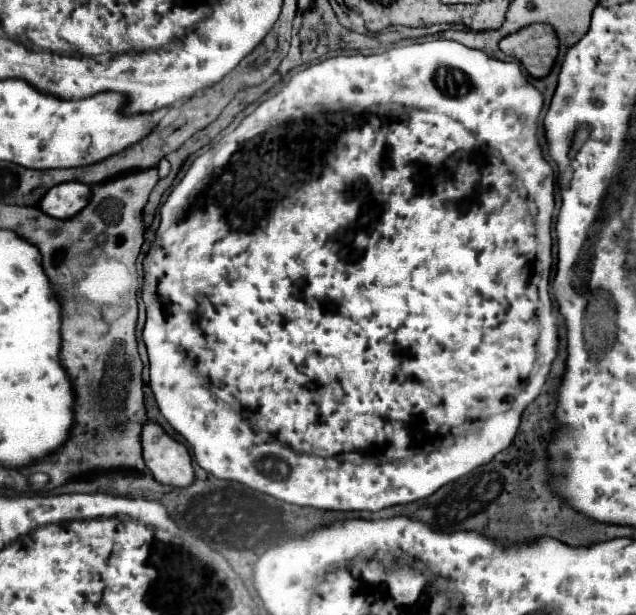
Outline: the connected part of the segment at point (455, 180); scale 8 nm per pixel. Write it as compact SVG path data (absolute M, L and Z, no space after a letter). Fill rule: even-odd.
M453 40L408 44L371 56L333 51L318 59L317 64L306 63L283 76L278 83L279 89L283 82L287 81L287 84L263 100L235 132L226 134L197 157L185 178L173 188L161 206L161 224L155 242L143 260L143 288L149 284L157 292L157 296L153 292L143 292L146 306L143 342L147 344L151 390L157 406L165 420L191 444L195 460L203 470L221 480L235 480L251 490L267 492L289 504L315 506L321 510L381 510L427 498L441 486L487 464L497 452L505 450L519 428L521 412L527 408L525 404L533 402L540 394L551 370L551 362L557 356L558 327L553 318L548 280L553 262L553 170L543 158L535 136L543 96L527 82L517 62L499 62L481 50L467 48ZM266 151L275 153L275 164L263 164ZM227 404L239 410L245 418L257 418L257 424L267 432L247 422L239 412L227 408Z

